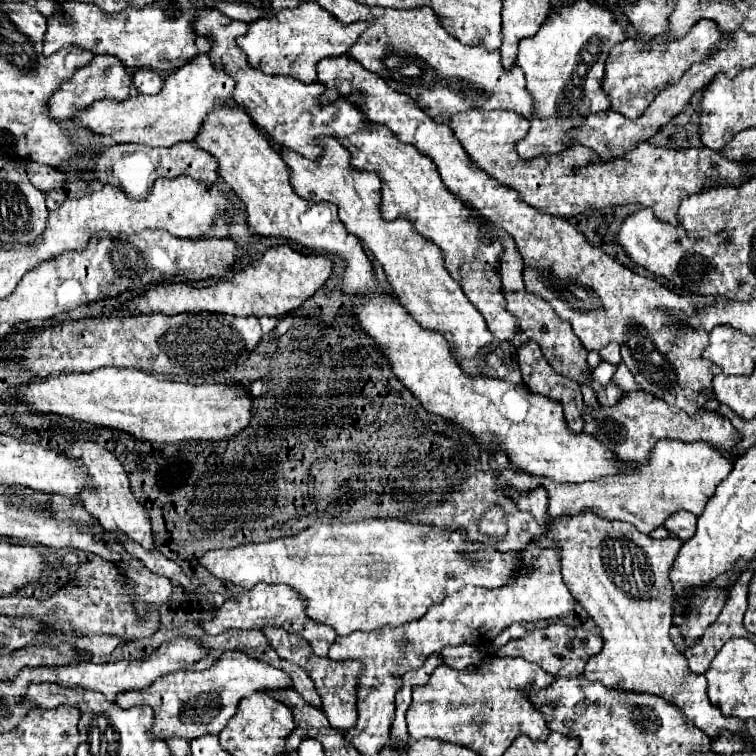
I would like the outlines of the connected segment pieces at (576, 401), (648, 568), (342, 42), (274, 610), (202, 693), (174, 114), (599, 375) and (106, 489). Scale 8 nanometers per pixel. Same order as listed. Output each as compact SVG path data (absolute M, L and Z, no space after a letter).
M528 341L518 347L518 363L524 377L524 385L532 393L560 401L564 407L564 417L568 427L572 427L574 433L580 433L584 427L584 419L582 419L584 401L582 401L580 385L558 375L548 365L548 361L544 361L544 355L536 341Z
M542 485L528 491L528 493L520 493L520 491L508 487L506 495L516 503L516 507L520 507L522 511L530 511L540 525L548 525L548 521L550 521L548 531L544 535L536 537L534 543L538 547L544 547L544 549L550 545L560 549L562 579L568 585L568 591L584 607L584 611L592 617L592 621L600 627L600 635L604 639L604 645L602 645L602 651L598 655L590 657L586 667L584 667L582 675L588 681L598 681L604 687L616 689L616 691L652 693L652 695L664 697L668 703L676 705L682 711L688 725L704 731L712 741L716 737L720 737L724 731L730 731L732 735L746 733L744 721L740 721L736 717L724 717L720 713L720 709L716 709L716 705L712 705L708 701L706 677L692 673L688 669L688 661L682 655L682 651L678 651L674 647L674 643L670 641L668 631L672 627L672 605L676 599L674 599L674 591L672 591L672 585L668 579L668 571L670 571L672 561L676 559L676 553L682 545L680 539L656 541L650 535L640 533L634 525L628 525L624 521L608 521L608 519L594 515L592 511L582 511L578 517L556 517L556 519L552 519L546 511L548 509L548 495L546 495L546 489Z
M304 1L294 9L280 11L272 19L260 19L250 25L248 33L238 39L238 47L246 53L248 63L268 75L288 75L304 83L316 81L316 63L324 57L346 53L368 25L342 25L330 13L314 15L314 1Z
M260 583L260 585L252 587L250 591L238 593L236 599L228 599L222 607L216 609L212 621L204 621L202 625L204 625L206 633L216 633L216 635L224 633L226 629L262 629L262 627L270 625L270 627L284 627L290 631L290 627L292 627L294 633L300 633L308 639L312 651L318 657L326 657L332 641L336 639L336 631L332 627L320 625L320 623L308 619L306 599L288 585Z
M224 651L220 661L216 661L210 669L192 673L192 671L176 671L158 677L150 687L128 691L116 695L116 705L122 709L130 709L136 705L150 705L154 711L154 727L152 733L166 741L170 737L184 737L188 741L198 739L202 735L214 733L218 735L226 723L236 715L238 703L264 689L284 689L290 687L290 677L264 661L252 661L244 657L240 651Z
M206 55L196 57L182 69L172 71L160 93L136 95L126 101L96 101L88 109L76 111L72 121L90 129L96 135L110 137L114 143L142 143L150 147L172 147L180 141L194 141L200 131L202 119L220 103L234 103L234 81L228 73L222 73L210 65Z
M602 361L602 363L594 369L594 377L600 381L600 385L608 385L608 383L610 383L610 379L612 379L612 375L614 375L614 371L616 371L616 367L614 367L614 365L610 365L610 363Z
M74 441L70 447L66 447L66 455L70 459L80 459L82 465L86 467L86 473L90 475L90 481L84 485L84 491L80 495L82 505L98 517L100 525L106 531L120 531L134 543L140 543L144 549L154 551L154 535L152 535L152 525L150 525L150 515L148 511L136 501L136 497L130 491L128 477L120 465L120 461L100 447L98 443L88 443L88 441Z

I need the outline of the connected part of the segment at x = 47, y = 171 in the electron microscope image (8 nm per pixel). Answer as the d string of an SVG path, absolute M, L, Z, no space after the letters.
M28 161L26 163L26 173L28 179L34 187L38 187L42 193L48 193L52 189L60 189L66 181L66 175L48 167L48 165L40 165L36 161Z

